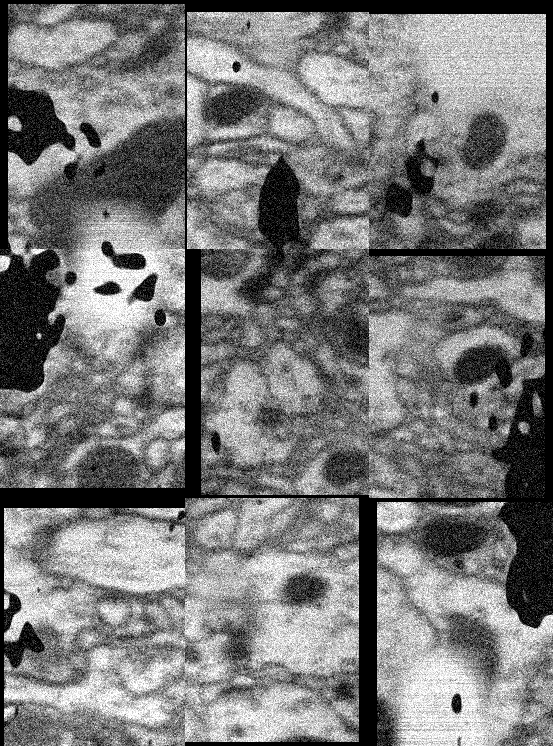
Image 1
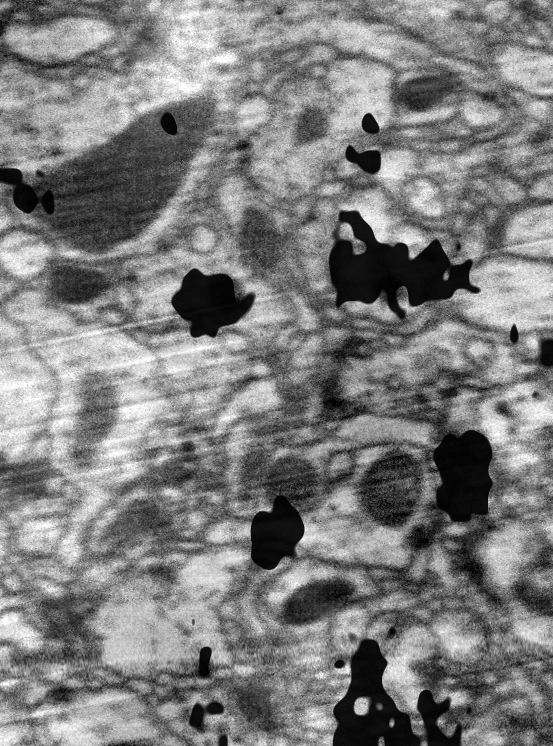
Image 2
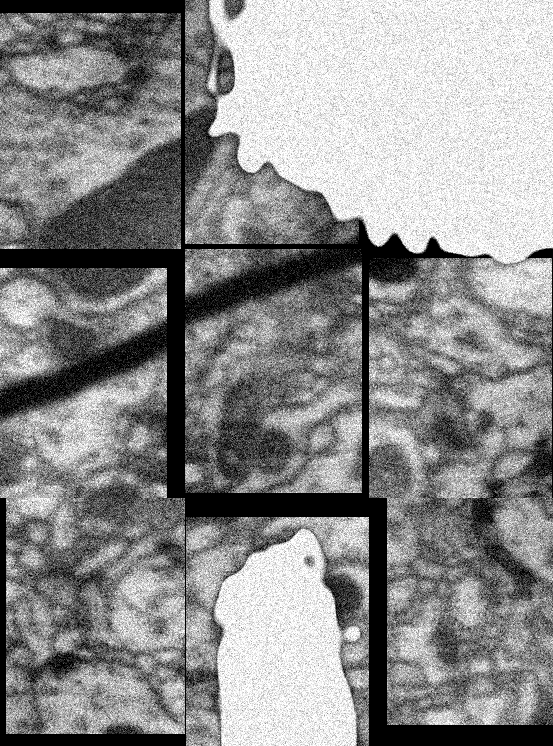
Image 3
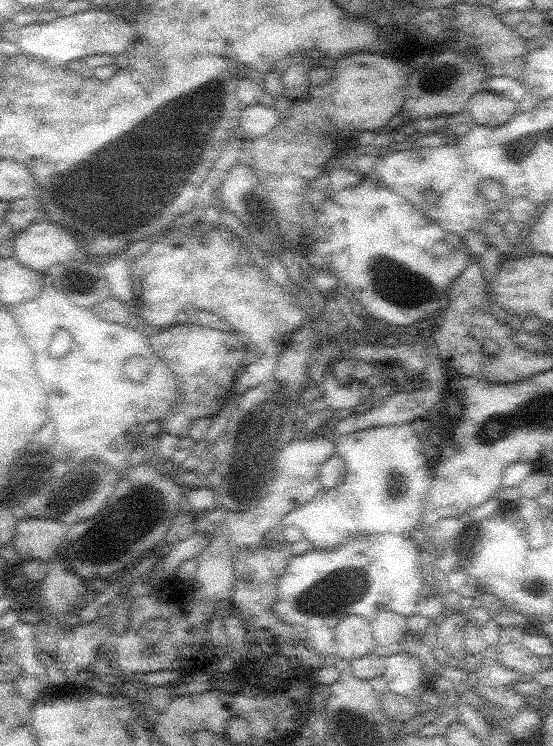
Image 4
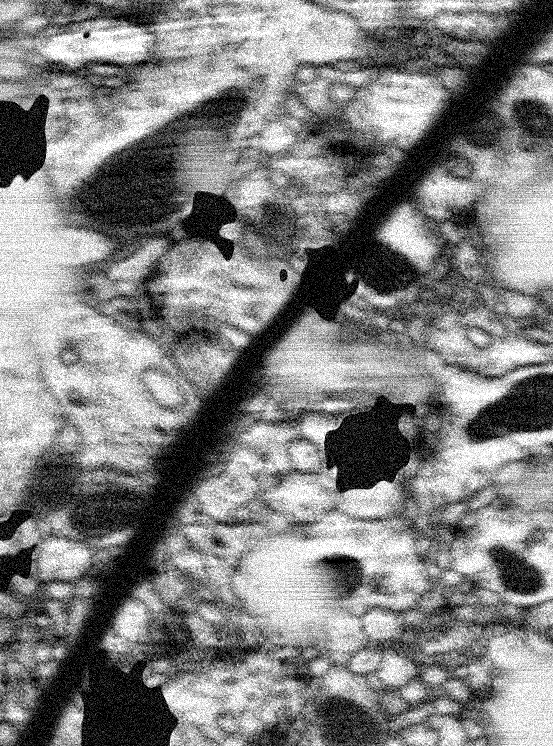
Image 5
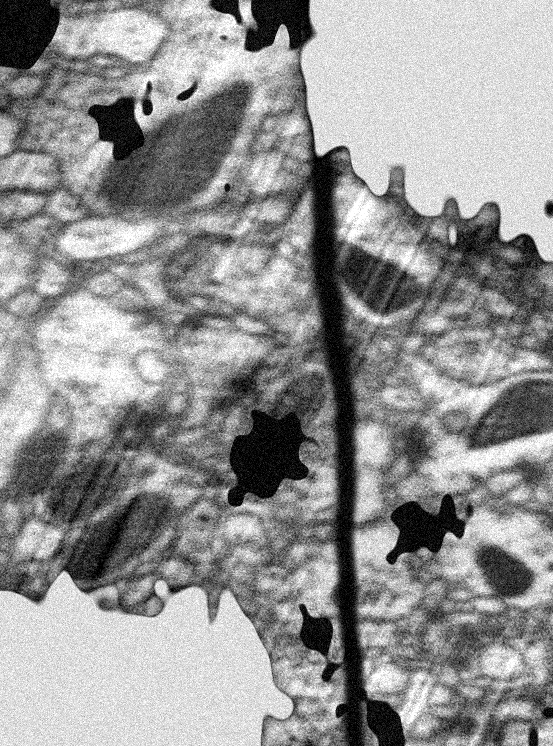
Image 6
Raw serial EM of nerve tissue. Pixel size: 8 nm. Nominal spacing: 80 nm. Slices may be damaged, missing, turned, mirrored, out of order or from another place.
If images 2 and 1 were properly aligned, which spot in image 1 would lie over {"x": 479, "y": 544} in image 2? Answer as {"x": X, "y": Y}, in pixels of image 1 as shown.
{"x": 311, "y": 293}

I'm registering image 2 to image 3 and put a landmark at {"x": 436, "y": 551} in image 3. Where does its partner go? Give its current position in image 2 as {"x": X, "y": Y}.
{"x": 422, "y": 585}

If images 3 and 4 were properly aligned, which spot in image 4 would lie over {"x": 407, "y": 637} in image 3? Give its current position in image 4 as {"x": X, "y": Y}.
{"x": 392, "y": 668}

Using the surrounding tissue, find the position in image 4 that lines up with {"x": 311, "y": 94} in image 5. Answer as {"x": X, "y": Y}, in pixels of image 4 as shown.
{"x": 293, "y": 82}

